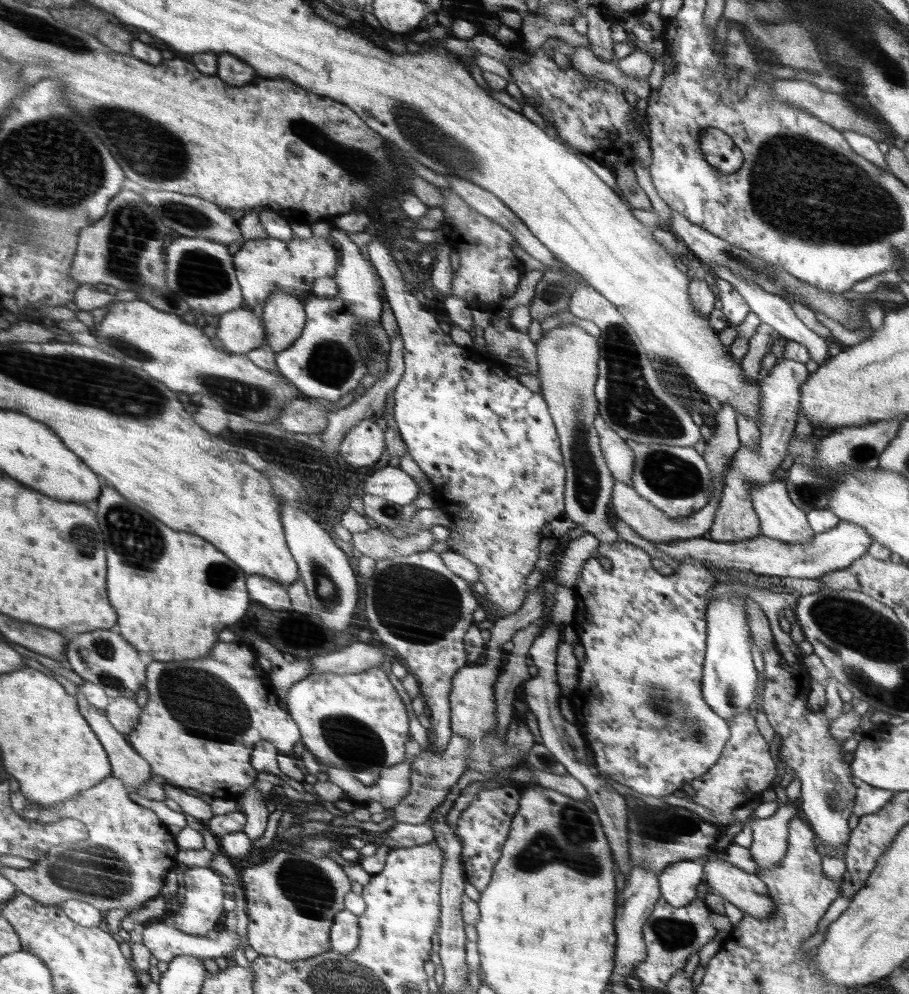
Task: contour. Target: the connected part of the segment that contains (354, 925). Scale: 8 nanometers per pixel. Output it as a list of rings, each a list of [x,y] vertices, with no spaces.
[[[342,910],[336,916],[330,935],[331,950],[343,955],[350,954],[359,945],[358,917],[349,910]]]

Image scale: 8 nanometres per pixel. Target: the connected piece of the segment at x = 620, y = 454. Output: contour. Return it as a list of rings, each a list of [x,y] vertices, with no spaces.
[[[601,415],[596,418],[596,429],[601,433],[602,452],[605,452],[606,464],[609,464],[610,472],[614,473],[618,481],[631,486],[631,474],[635,459],[634,451],[627,442],[620,438],[606,423]]]

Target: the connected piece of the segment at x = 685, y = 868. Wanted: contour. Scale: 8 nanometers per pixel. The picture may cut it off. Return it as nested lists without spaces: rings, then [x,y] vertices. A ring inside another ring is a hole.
[[[703,858],[668,864],[659,874],[661,898],[675,907],[683,907],[696,898],[696,886],[702,882]]]

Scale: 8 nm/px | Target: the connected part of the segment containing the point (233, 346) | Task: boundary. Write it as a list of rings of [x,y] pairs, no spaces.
[[[246,306],[222,314],[218,319],[216,339],[230,352],[247,354],[262,344],[264,336],[267,336],[265,326]]]

